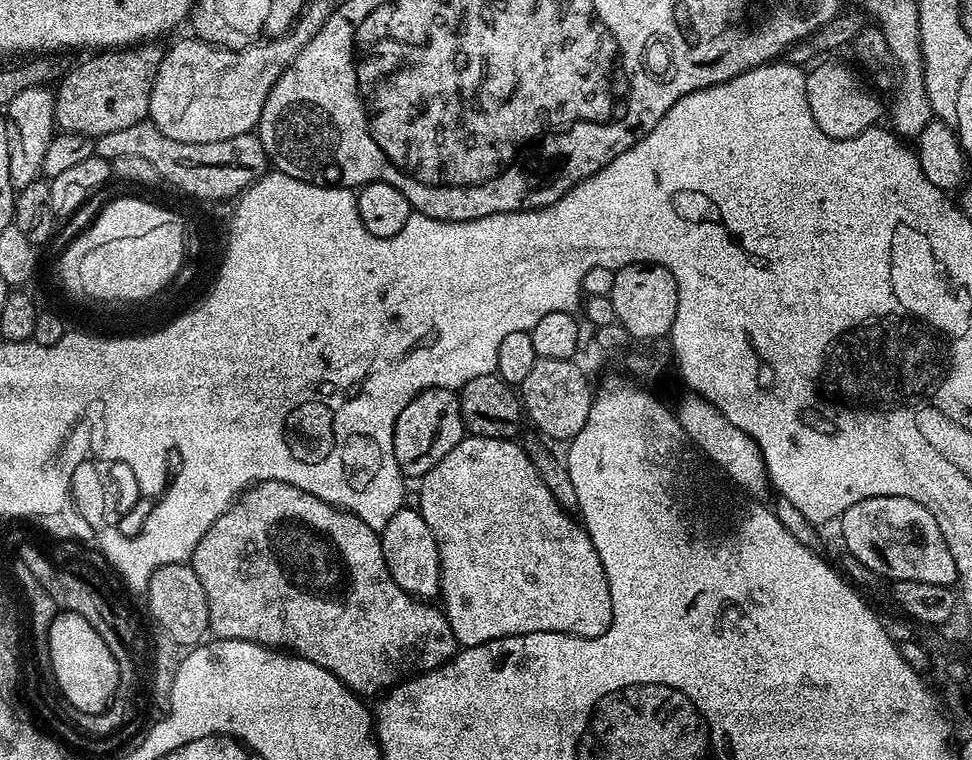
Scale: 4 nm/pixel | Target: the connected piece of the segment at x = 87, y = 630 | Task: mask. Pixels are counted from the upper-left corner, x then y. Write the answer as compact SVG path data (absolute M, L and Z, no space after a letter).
M57 611L48 631L50 662L59 695L86 714L98 715L111 703L120 684L119 666L102 635L74 612Z

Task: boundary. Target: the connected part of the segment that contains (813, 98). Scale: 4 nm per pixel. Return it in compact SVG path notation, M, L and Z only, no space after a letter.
M820 64L813 72L807 73L806 102L810 106L810 114L814 118L814 122L818 122L820 129L832 140L847 140L850 136L857 136L859 132L873 127L879 121L876 120L879 116L881 119L882 104L876 101L875 94L877 95L877 93L867 83L865 84L844 64Z

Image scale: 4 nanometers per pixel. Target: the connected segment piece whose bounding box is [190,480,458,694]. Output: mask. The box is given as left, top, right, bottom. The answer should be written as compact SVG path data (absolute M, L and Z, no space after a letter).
M261 480L260 483L245 488L217 518L214 526L206 530L202 542L198 542L198 546L192 552L190 563L194 574L198 574L198 582L202 582L202 590L206 590L206 602L210 610L208 627L213 637L222 640L245 640L273 650L287 650L303 660L309 660L330 670L330 674L337 676L347 688L357 694L383 693L389 686L419 676L421 672L429 672L432 668L442 667L449 663L458 651L456 639L450 630L450 622L443 611L437 605L436 608L432 605L435 603L411 596L406 590L402 590L402 586L398 586L398 582L394 582L386 566L386 558L382 554L377 529L366 526L366 522L362 522L362 518L358 518L353 512L346 512L334 504L322 502L314 498L314 494L306 494L306 490L298 490L298 486L290 486L286 482Z

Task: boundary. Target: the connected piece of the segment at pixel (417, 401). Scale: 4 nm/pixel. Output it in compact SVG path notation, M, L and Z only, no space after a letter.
M428 388L419 392L410 402L410 406L406 406L402 414L398 414L398 422L394 426L394 458L398 458L398 466L405 477L419 478L425 476L434 466L438 466L438 462L442 462L442 458L446 458L446 454L450 454L450 450L454 450L454 446L458 446L458 442L465 435L459 395L450 388Z

